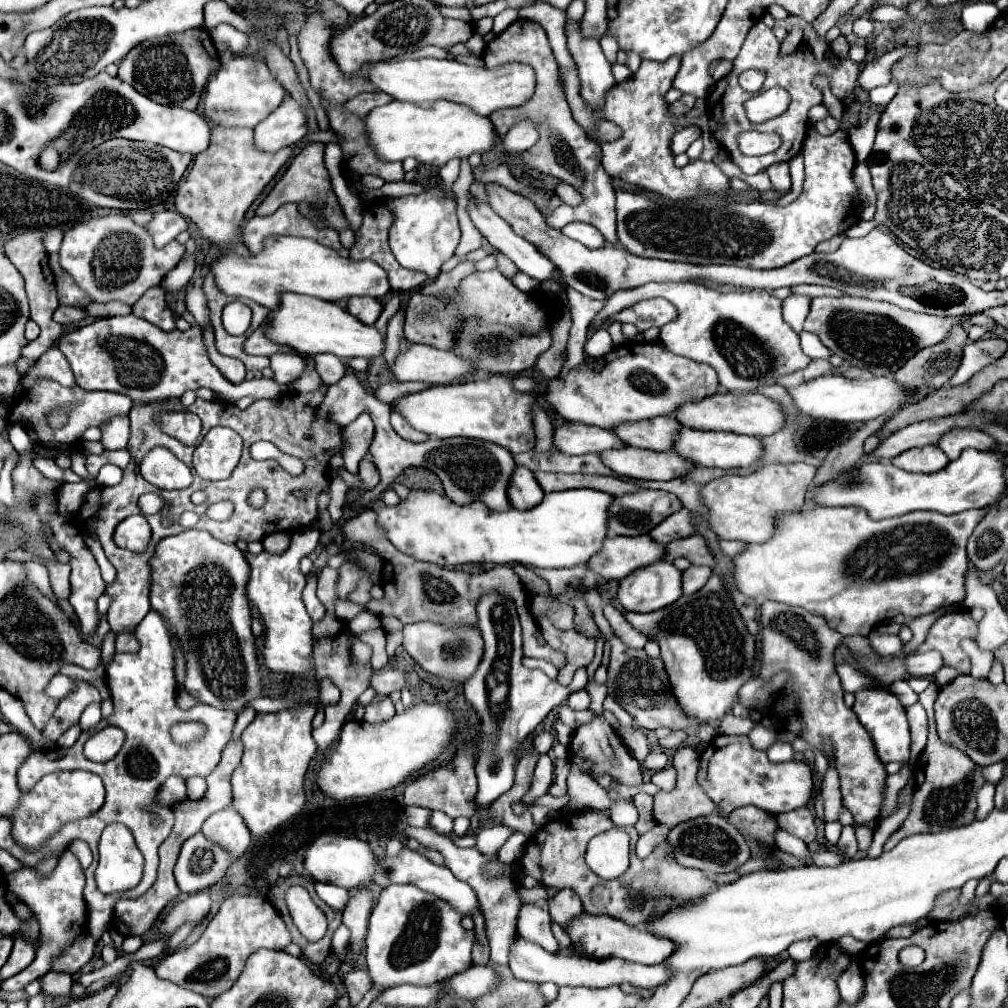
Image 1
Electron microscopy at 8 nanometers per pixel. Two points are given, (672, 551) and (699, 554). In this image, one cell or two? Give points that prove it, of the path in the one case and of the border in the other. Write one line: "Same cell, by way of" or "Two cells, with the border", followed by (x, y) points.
Same cell, by way of (686, 548)

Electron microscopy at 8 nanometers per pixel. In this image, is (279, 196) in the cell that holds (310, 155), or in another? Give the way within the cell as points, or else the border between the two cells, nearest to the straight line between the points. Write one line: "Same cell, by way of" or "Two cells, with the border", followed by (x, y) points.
Same cell, by way of (300, 178)

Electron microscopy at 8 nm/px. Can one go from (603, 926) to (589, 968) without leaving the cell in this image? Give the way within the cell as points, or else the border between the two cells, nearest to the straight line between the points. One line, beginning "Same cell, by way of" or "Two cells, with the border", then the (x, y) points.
Two cells, with the border (575, 952), (583, 955), (583, 957), (597, 959), (620, 957), (621, 959), (642, 963), (643, 965), (658, 965), (665, 962)

